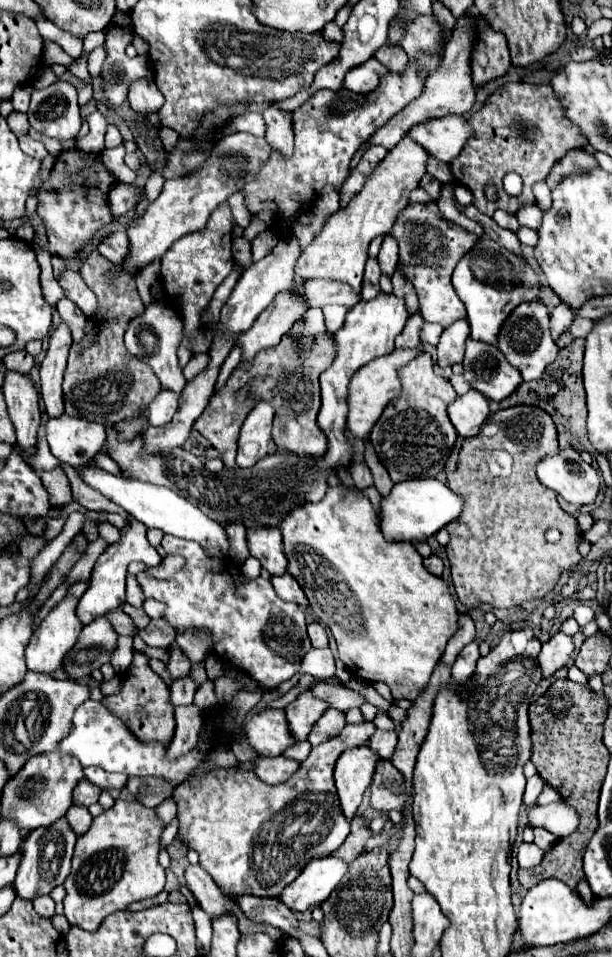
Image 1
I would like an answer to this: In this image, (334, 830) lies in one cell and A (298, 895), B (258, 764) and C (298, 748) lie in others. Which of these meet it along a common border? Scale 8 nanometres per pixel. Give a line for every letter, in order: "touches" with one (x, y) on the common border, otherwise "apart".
A: touches (302, 870)
B: touches (274, 784)
C: touches (307, 755)

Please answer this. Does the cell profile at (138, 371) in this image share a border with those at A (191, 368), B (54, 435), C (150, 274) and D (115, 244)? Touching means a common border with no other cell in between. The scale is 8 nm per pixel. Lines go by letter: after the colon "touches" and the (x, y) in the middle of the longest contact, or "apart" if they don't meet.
A: apart
B: touches (85, 419)
C: touches (138, 291)
D: touches (103, 256)

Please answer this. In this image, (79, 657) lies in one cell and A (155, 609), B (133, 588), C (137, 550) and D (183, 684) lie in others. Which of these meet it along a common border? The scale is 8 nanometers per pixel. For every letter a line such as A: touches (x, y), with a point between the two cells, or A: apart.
A: apart
B: apart
C: touches (94, 619)
D: apart

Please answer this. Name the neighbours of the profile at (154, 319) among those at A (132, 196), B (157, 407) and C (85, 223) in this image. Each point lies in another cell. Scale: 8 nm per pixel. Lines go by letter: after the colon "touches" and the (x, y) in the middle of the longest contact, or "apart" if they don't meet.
A: apart
B: touches (170, 390)
C: apart

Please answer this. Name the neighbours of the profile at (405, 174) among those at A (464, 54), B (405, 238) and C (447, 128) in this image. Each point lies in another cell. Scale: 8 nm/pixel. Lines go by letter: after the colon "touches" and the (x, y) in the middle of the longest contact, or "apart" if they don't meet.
A: touches (396, 144)
B: touches (396, 218)
C: touches (417, 143)

